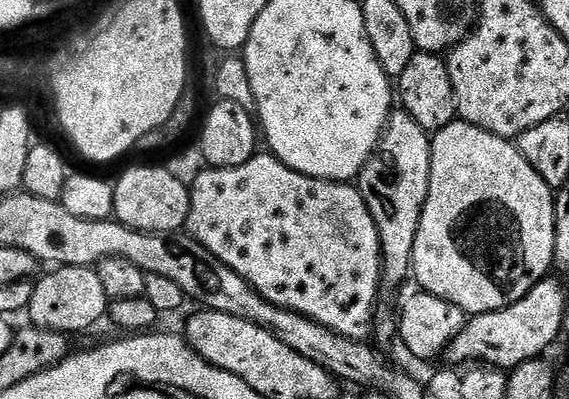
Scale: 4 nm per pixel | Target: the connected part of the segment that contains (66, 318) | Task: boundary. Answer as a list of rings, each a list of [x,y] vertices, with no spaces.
[[[58,266],[50,271],[50,274],[42,273],[33,282],[31,304],[27,311],[28,321],[32,325],[76,336],[106,317],[110,301],[107,292],[103,292],[103,280],[99,280],[94,267]]]

